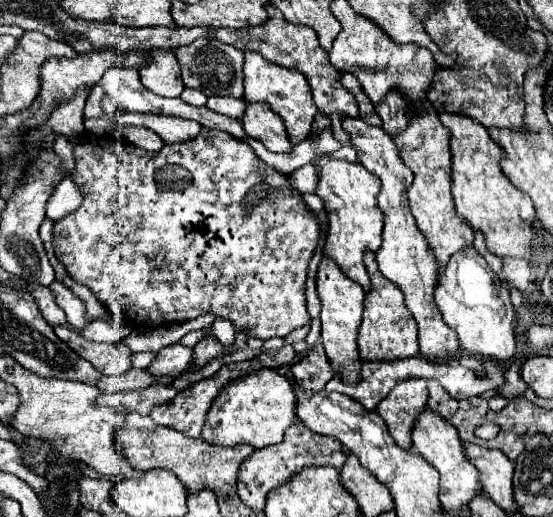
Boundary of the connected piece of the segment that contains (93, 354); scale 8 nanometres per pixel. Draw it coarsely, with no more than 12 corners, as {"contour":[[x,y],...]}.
{"contour":[[52,326],[76,354],[106,376],[132,368],[122,344],[92,342],[68,326]]}

